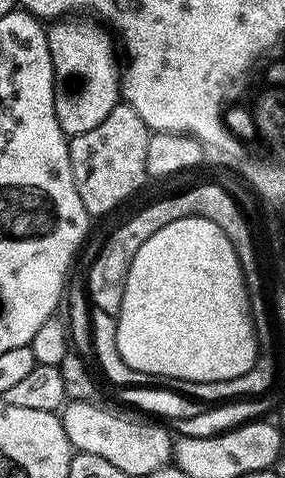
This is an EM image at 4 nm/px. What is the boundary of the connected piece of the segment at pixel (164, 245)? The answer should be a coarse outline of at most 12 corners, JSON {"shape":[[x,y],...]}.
{"shape":[[198,214],[153,233],[117,316],[125,365],[253,369],[241,261]]}

